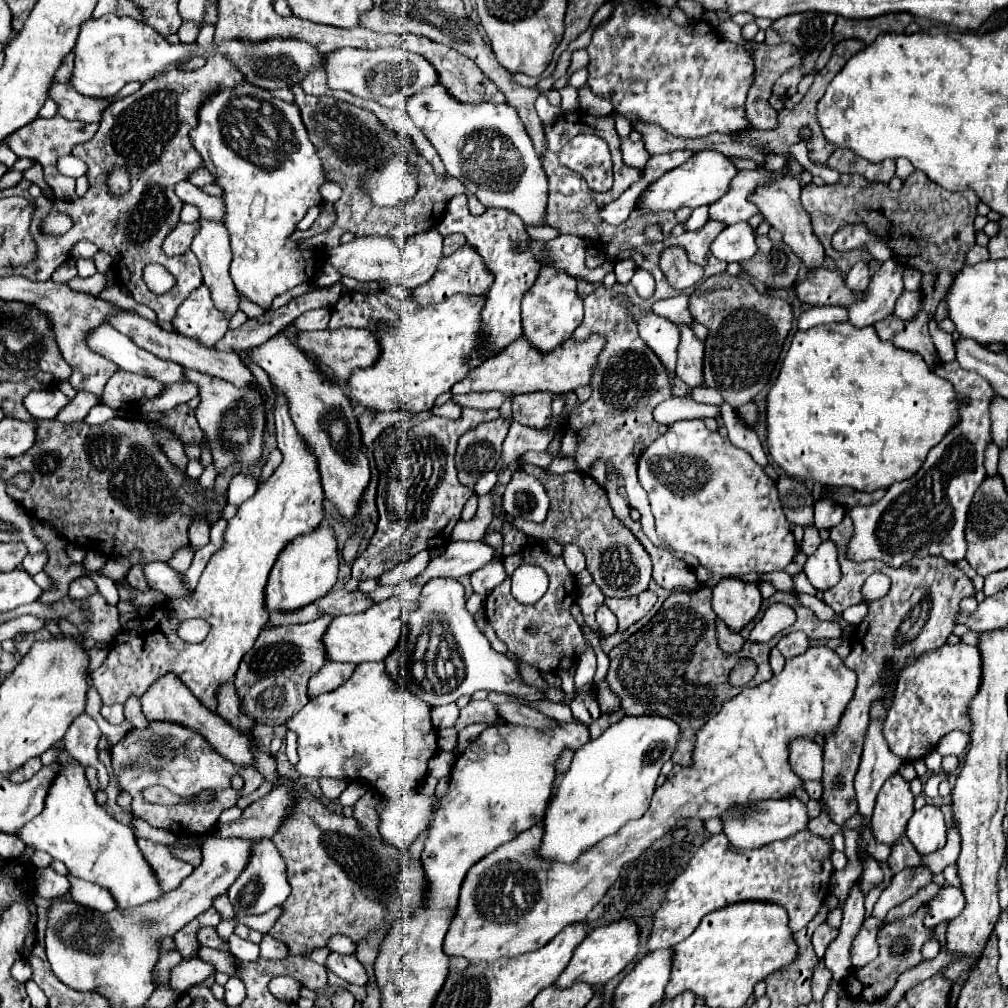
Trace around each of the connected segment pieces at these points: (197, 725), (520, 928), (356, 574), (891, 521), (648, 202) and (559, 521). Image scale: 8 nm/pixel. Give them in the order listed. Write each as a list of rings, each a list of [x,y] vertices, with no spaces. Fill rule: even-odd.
[[[165,674],[163,678],[159,678],[141,698],[141,710],[145,714],[145,718],[149,722],[173,722],[173,724],[181,724],[193,732],[199,732],[213,748],[217,754],[225,756],[227,760],[231,760],[233,764],[239,766],[247,766],[253,768],[253,742],[245,736],[245,732],[235,730],[233,726],[229,726],[225,720],[221,720],[221,716],[217,716],[215,712],[209,712],[191,692],[189,688],[185,688],[185,684],[181,684],[181,680],[173,674]]]
[[[813,646],[805,654],[787,660],[781,674],[773,676],[761,686],[743,688],[741,694],[737,694],[733,700],[727,700],[721,712],[715,714],[699,730],[693,752],[693,764],[689,768],[681,768],[681,772],[677,772],[671,780],[667,780],[661,788],[655,790],[651,806],[645,812],[645,816],[625,824],[613,836],[597,842],[591,850],[581,854],[575,864],[559,864],[559,862],[545,864],[537,856],[537,846],[541,844],[543,836],[541,826],[533,826],[527,832],[521,832],[521,836],[499,846],[495,852],[479,860],[469,870],[461,886],[457,914],[443,940],[443,952],[447,956],[463,956],[469,962],[493,962],[499,960],[501,956],[515,958],[525,952],[539,950],[541,946],[551,942],[565,926],[585,920],[593,904],[597,904],[597,900],[601,900],[601,896],[607,892],[613,880],[617,880],[625,862],[641,856],[645,848],[649,848],[663,834],[681,826],[685,820],[695,818],[705,822],[709,818],[721,818],[735,804],[751,804],[769,798],[799,796],[803,802],[807,802],[809,798],[805,790],[801,790],[801,780],[797,774],[793,774],[787,760],[789,740],[797,736],[813,738],[815,734],[825,734],[837,728],[847,702],[853,698],[855,686],[857,686],[857,674],[849,670],[831,648]]]
[[[463,408],[459,420],[431,416],[411,428],[399,432],[399,428],[383,434],[373,450],[379,470],[377,510],[379,524],[369,540],[369,546],[353,562],[351,576],[357,580],[379,578],[393,566],[407,562],[421,550],[433,550],[451,542],[451,532],[459,522],[465,502],[473,496],[471,488],[465,488],[457,478],[455,450],[457,440],[467,430],[481,422],[499,418],[499,410]]]
[[[957,360],[939,364],[935,372],[955,386],[959,400],[969,396],[971,406],[963,406],[961,402],[961,422],[929,452],[915,476],[889,486],[879,502],[851,508],[849,514],[855,530],[847,544],[847,558],[853,562],[881,560],[891,568],[899,568],[917,556],[941,556],[951,564],[957,564],[965,556],[965,520],[973,492],[985,480],[985,444],[993,442],[989,406],[997,392],[977,372],[963,370]]]
[[[701,150],[685,164],[673,168],[671,172],[663,174],[659,180],[655,180],[637,198],[637,208],[641,214],[649,214],[649,212],[663,212],[663,210],[675,212],[683,206],[687,206],[687,208],[709,206],[727,192],[729,182],[735,174],[737,174],[737,168],[733,166],[733,162],[727,156],[723,156],[721,152],[715,152],[715,150]]]
[[[521,458],[515,462],[513,472],[525,470],[533,474],[551,498],[549,514],[543,524],[529,524],[525,520],[515,520],[515,526],[523,530],[529,538],[549,540],[553,538],[559,544],[577,544],[587,558],[587,570],[591,572],[595,584],[605,596],[611,598],[629,598],[647,590],[651,582],[651,560],[641,542],[627,530],[609,508],[605,490],[585,472],[569,472],[563,476],[543,476],[541,468],[525,464]]]

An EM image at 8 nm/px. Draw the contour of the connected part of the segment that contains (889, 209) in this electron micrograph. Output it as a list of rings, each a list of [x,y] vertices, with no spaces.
[[[915,170],[909,180],[903,182],[899,192],[891,192],[883,182],[869,182],[857,174],[841,174],[835,184],[815,186],[807,184],[801,192],[801,204],[811,216],[815,236],[821,240],[825,254],[835,260],[835,266],[841,272],[849,272],[853,264],[859,261],[870,264],[873,260],[867,248],[857,248],[849,252],[835,252],[831,246],[833,234],[847,224],[865,224],[869,232],[885,236],[889,248],[893,248],[895,262],[915,268],[923,274],[921,278],[921,308],[913,320],[899,320],[889,316],[875,324],[877,336],[885,342],[891,342],[903,350],[919,352],[927,364],[933,368],[939,362],[937,350],[929,334],[929,322],[935,316],[935,310],[945,296],[945,290],[953,282],[953,274],[965,264],[965,256],[971,246],[975,246],[975,228],[973,220],[977,216],[979,198],[973,190],[949,192],[939,184],[933,184],[923,172]]]

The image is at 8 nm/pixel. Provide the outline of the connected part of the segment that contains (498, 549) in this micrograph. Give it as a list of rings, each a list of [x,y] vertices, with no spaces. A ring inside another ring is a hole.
[[[489,532],[489,534],[483,538],[483,542],[489,544],[489,546],[495,550],[495,558],[501,558],[503,546],[503,536],[501,536],[501,532]]]

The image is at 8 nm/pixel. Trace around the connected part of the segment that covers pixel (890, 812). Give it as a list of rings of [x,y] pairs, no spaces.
[[[899,774],[891,776],[877,796],[871,818],[871,830],[877,842],[889,846],[895,844],[905,834],[905,826],[911,814],[913,794],[909,790],[909,782],[903,780]]]

